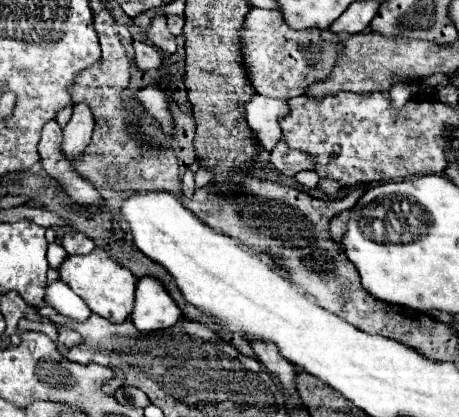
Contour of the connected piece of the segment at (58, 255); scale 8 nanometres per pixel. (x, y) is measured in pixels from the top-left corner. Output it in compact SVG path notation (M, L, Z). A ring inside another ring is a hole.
M50 244L48 246L47 260L50 268L57 269L64 258L66 258L66 252L64 252L64 248L60 244Z

